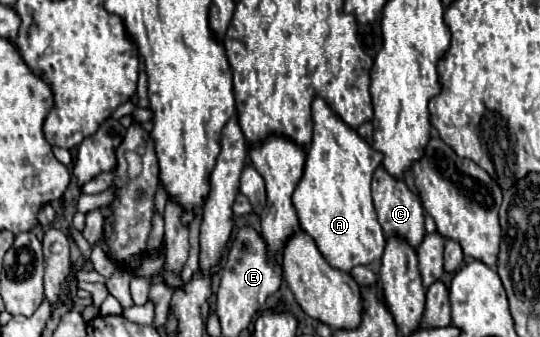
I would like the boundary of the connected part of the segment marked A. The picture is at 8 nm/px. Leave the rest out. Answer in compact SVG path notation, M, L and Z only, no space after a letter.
M322 98L312 104L314 136L306 154L304 176L292 194L300 228L318 244L332 268L350 272L354 266L368 266L382 258L386 238L378 224L370 196L370 182L382 164L382 154L370 148L356 130L348 128Z

